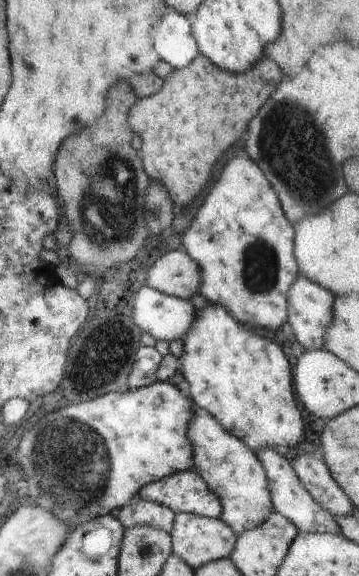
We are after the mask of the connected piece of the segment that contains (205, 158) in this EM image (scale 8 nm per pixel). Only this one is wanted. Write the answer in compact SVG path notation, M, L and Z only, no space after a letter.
M199 53L187 68L173 69L171 76L163 82L159 92L155 92L153 96L141 98L129 110L127 120L131 130L141 138L139 152L143 168L149 178L159 180L169 190L177 209L191 203L191 200L201 192L203 184L209 180L209 172L215 160L245 132L249 118L267 102L267 98L271 96L271 90L277 88L279 80L283 80L279 65L266 56L247 72L235 74L215 66L211 60Z

